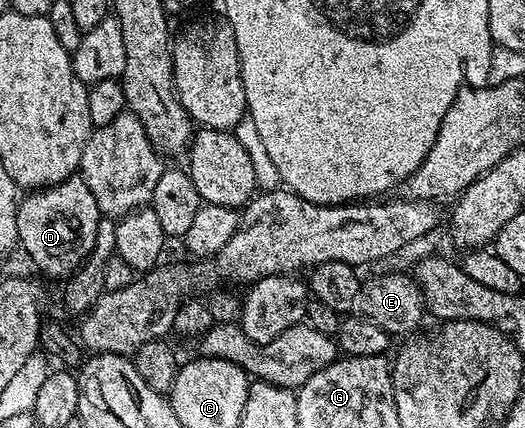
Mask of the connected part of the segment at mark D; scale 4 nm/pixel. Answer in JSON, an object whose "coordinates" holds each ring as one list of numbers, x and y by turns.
{"coordinates":[[69,178,25,193,16,207,16,236,28,258,48,278,68,280,79,269,95,238,72,238,72,181]]}

